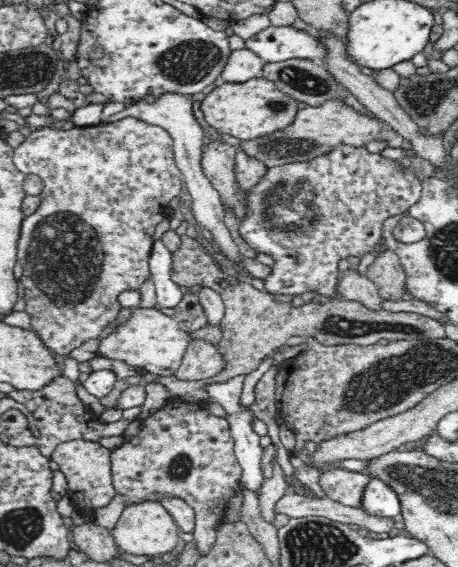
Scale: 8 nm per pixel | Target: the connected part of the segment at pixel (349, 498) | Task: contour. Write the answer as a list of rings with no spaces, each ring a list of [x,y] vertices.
[[[329,467],[319,471],[319,485],[324,496],[343,506],[361,506],[361,496],[371,478],[363,472]]]

